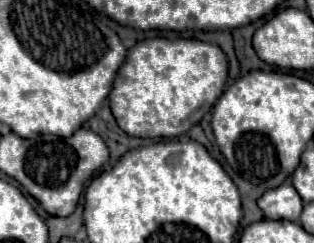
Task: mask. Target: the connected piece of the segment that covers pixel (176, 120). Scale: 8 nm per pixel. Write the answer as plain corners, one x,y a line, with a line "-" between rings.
145,39
127,51
127,61
117,73
113,91
109,95
111,111
117,125
131,137
177,137
187,133
223,93
227,81
227,57
219,45
197,39

